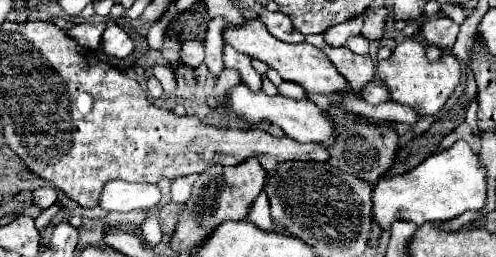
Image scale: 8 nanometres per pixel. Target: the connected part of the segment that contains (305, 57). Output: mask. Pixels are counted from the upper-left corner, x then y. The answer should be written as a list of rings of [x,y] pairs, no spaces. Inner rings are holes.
[[[245,19],[241,25],[227,25],[223,29],[223,41],[227,45],[231,45],[233,49],[237,49],[237,53],[249,55],[251,59],[259,59],[265,61],[271,69],[275,69],[285,81],[293,81],[299,83],[307,93],[323,93],[323,95],[331,95],[331,93],[339,93],[347,89],[347,81],[343,75],[337,73],[335,65],[327,59],[327,55],[301,41],[301,43],[285,43],[275,39],[265,25],[259,19]]]

